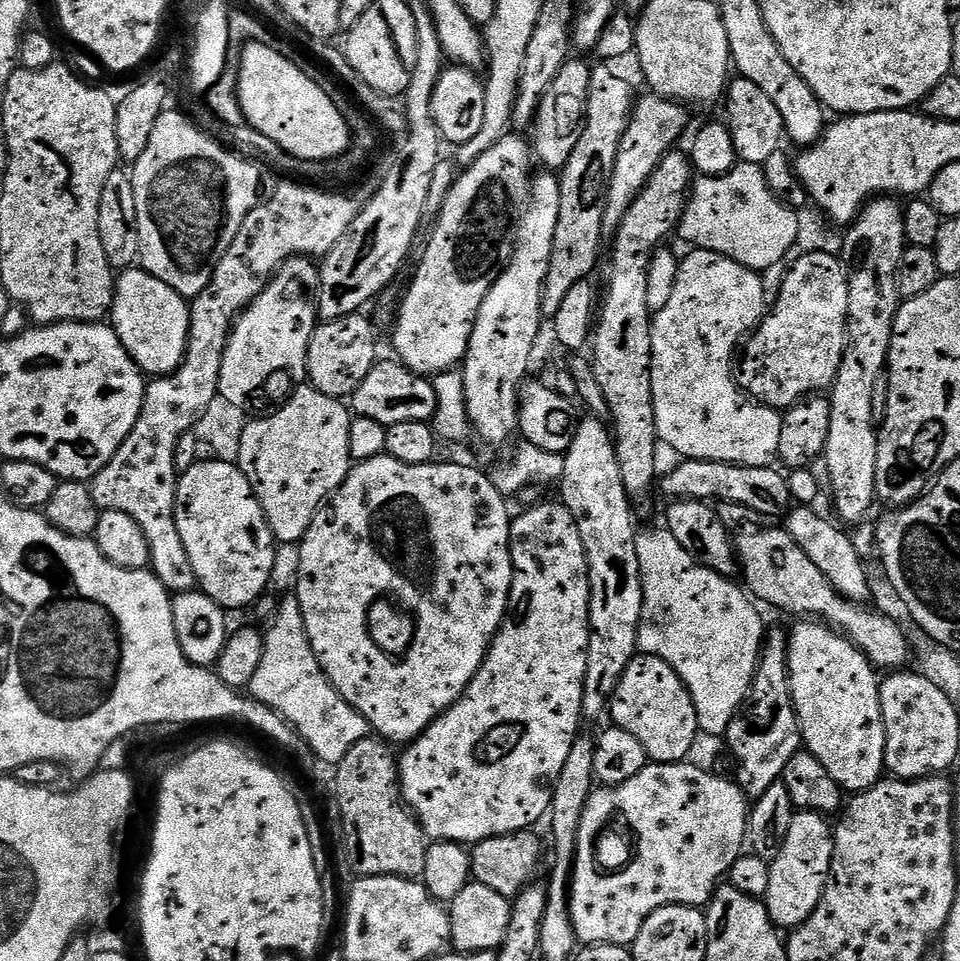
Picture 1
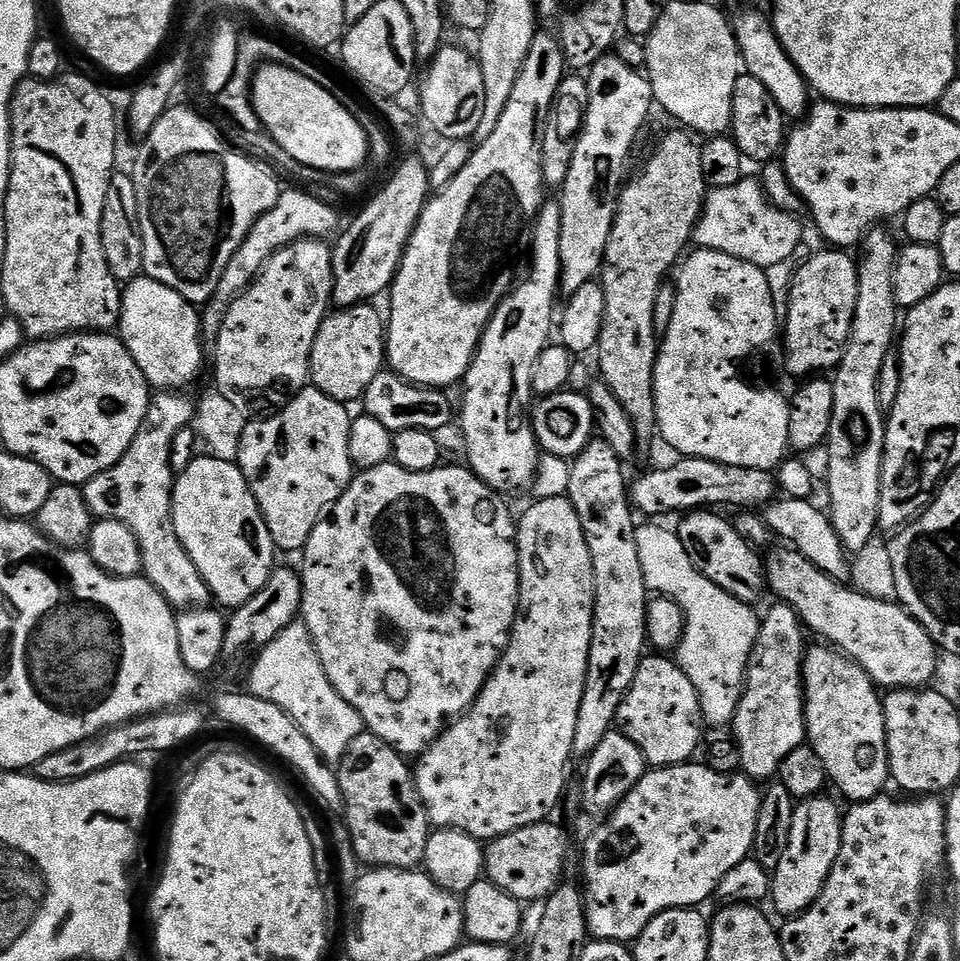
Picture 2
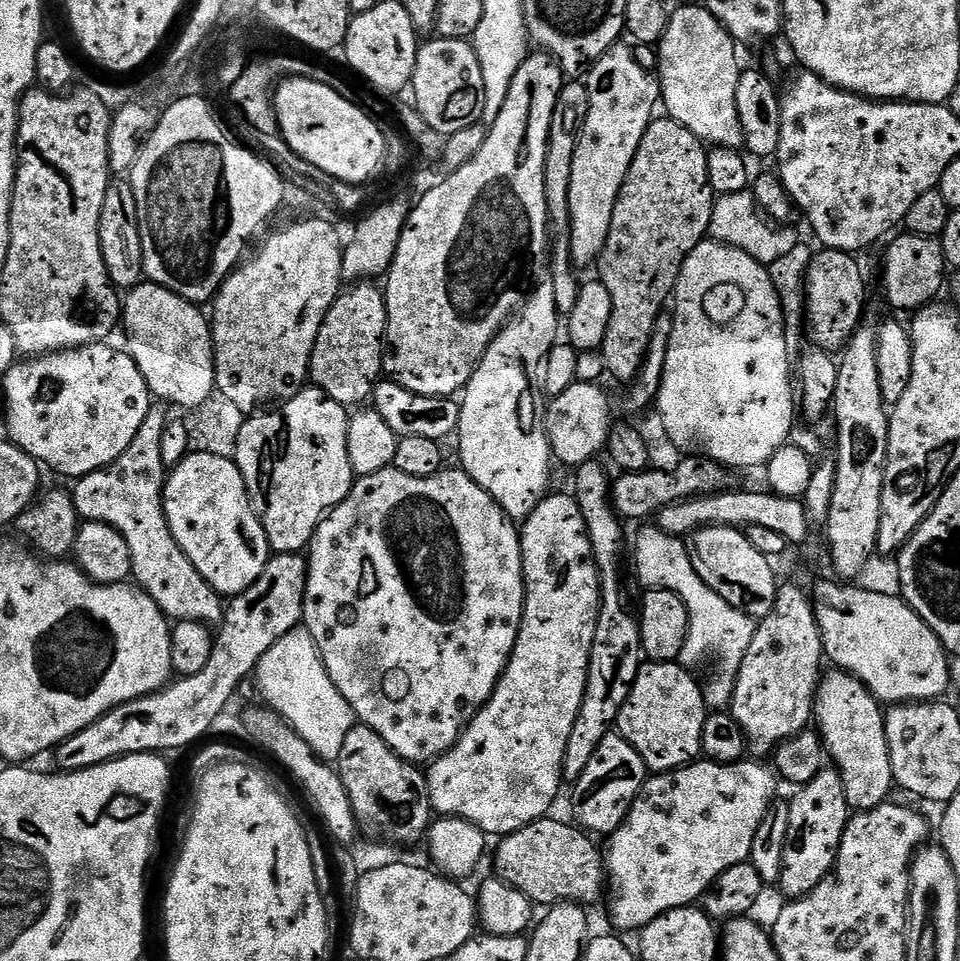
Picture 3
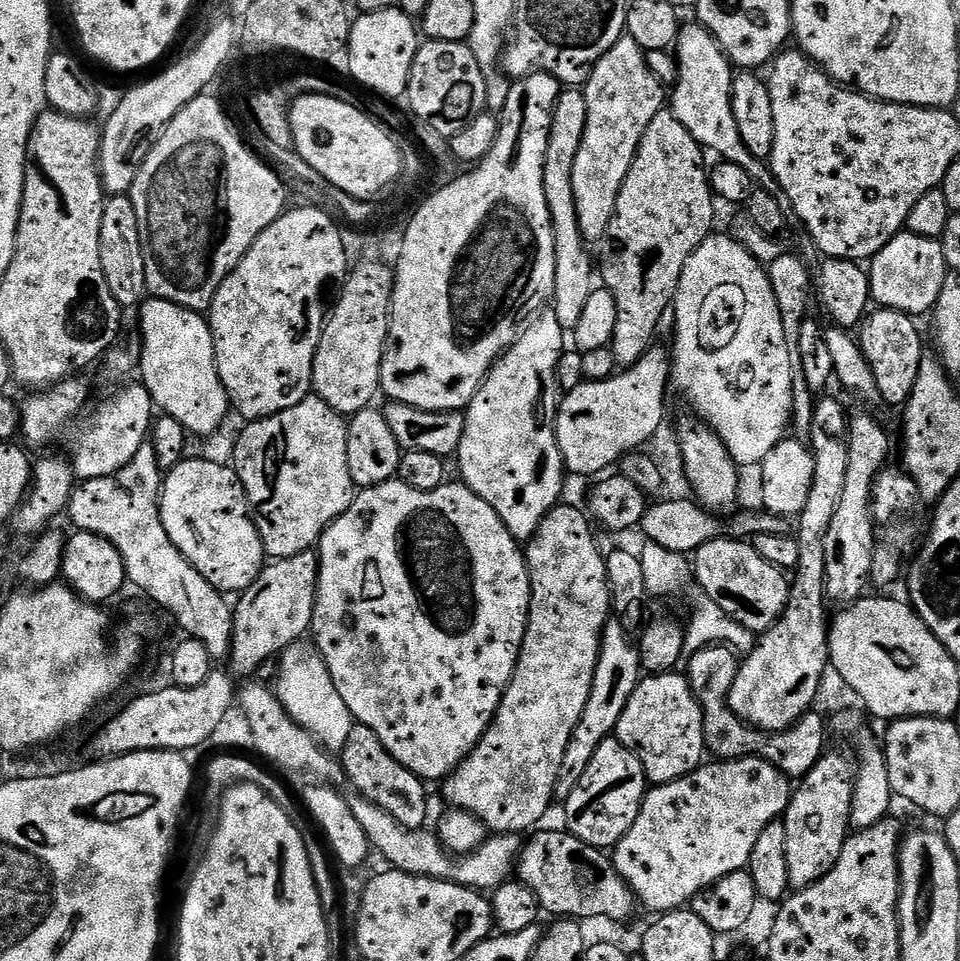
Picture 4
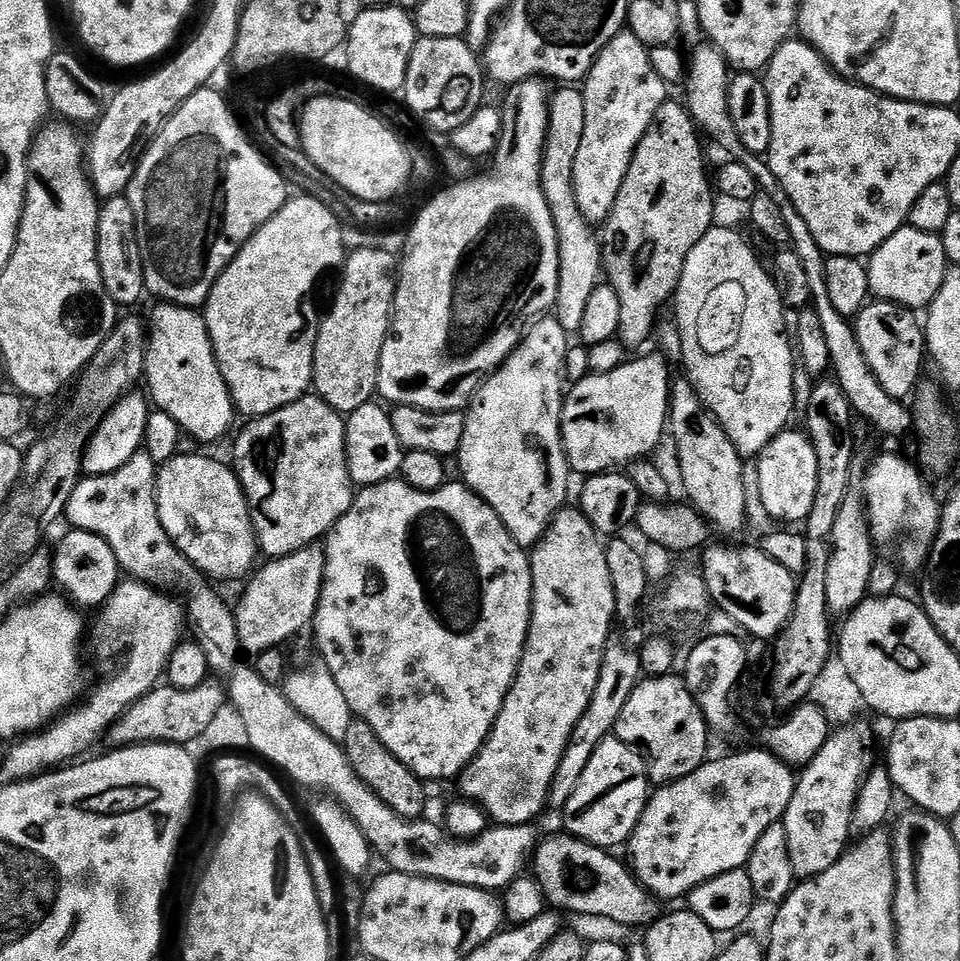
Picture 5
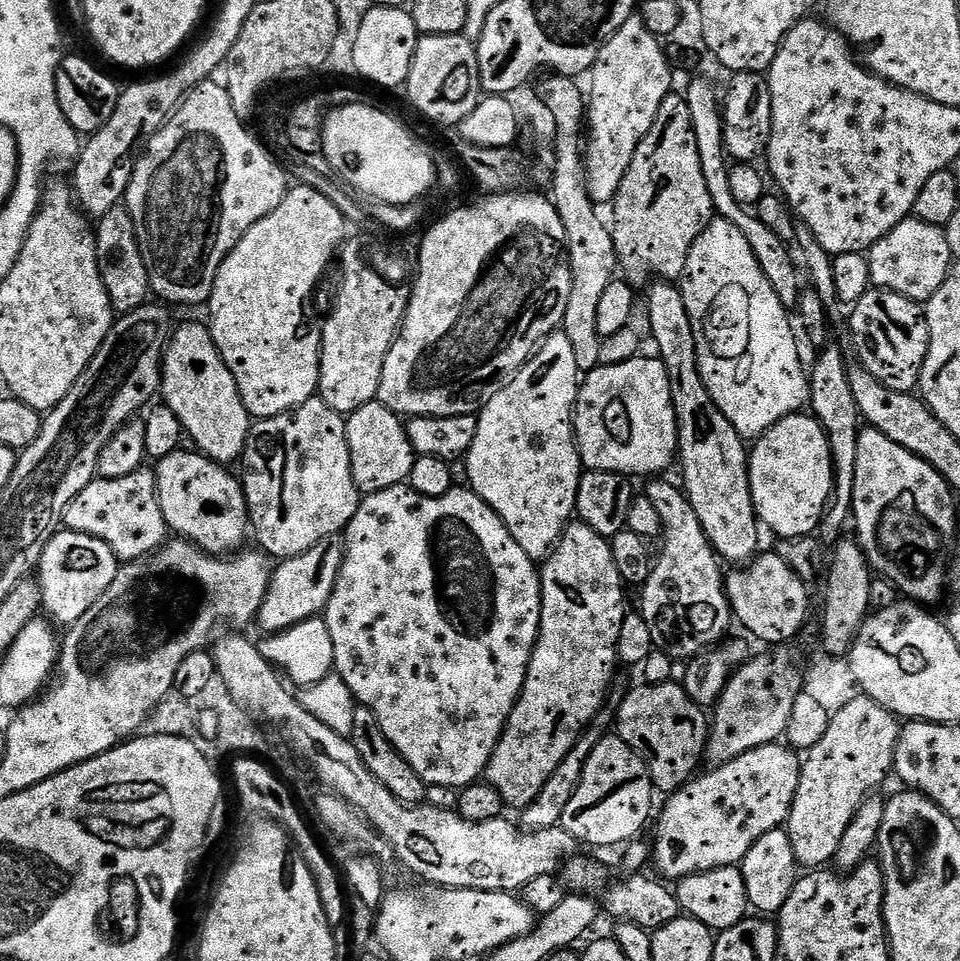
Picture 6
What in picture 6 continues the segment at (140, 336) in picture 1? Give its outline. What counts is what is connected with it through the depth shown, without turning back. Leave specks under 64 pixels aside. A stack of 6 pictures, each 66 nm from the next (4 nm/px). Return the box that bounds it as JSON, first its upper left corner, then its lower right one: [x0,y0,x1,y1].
[160,323,250,466]

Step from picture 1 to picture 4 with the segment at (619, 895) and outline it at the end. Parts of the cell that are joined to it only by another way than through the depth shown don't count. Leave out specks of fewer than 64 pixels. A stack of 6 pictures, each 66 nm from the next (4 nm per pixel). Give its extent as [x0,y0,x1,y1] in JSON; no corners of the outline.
[610,756,794,914]

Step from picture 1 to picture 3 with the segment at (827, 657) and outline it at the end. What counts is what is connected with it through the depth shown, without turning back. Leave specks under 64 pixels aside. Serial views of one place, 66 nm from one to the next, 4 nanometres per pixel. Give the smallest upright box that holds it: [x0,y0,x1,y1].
[814,671,894,813]

